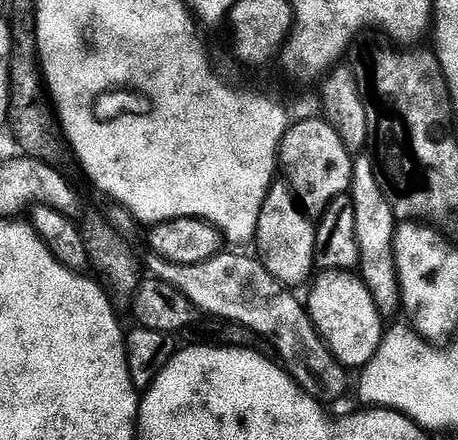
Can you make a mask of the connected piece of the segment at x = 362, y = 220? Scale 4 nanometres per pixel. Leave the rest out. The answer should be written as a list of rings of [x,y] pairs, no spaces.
[[[360,156],[352,163],[352,184],[350,193],[354,204],[354,232],[358,236],[358,252],[360,253],[360,264],[358,277],[364,281],[374,304],[378,308],[381,319],[389,320],[396,313],[401,313],[402,299],[400,296],[400,277],[396,271],[396,228],[398,219],[395,212],[390,208],[390,200],[380,187],[380,179],[376,172],[368,174],[368,168],[374,164],[371,157]]]

